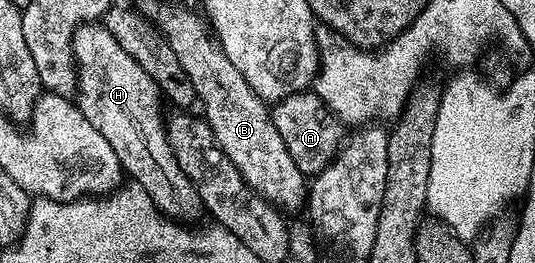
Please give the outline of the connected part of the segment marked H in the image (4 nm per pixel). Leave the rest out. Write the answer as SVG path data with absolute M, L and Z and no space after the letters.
M87 24L74 31L74 60L78 63L78 110L88 120L88 124L92 124L92 128L96 128L96 132L100 132L100 136L104 136L104 140L112 144L112 152L116 152L123 171L142 185L143 195L151 198L166 217L175 220L196 217L200 213L197 188L181 170L170 147L164 114L162 118L162 110L158 107L158 85L154 83L152 76L148 76L148 72L144 72L144 68L140 68L140 64L136 64L136 60L132 60L132 56L128 56L128 52L124 52L120 44L116 44L112 32L108 32L102 24Z

